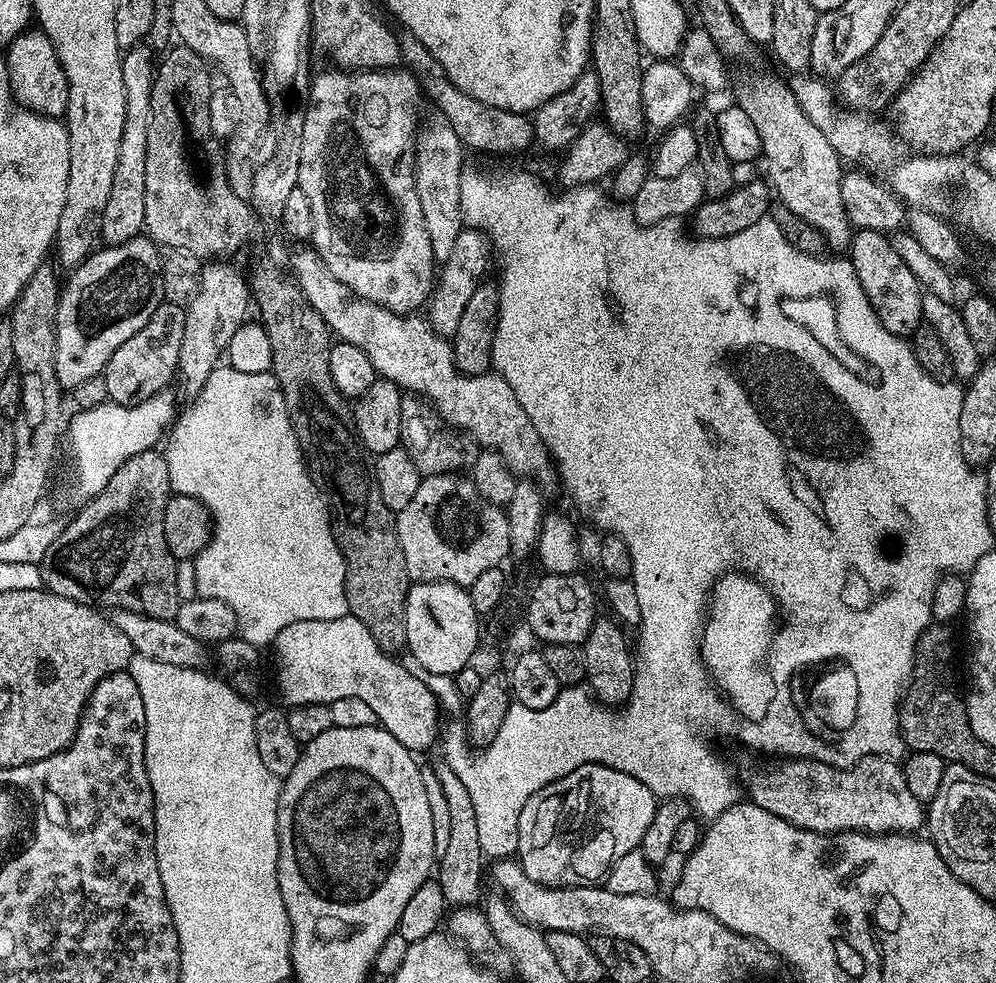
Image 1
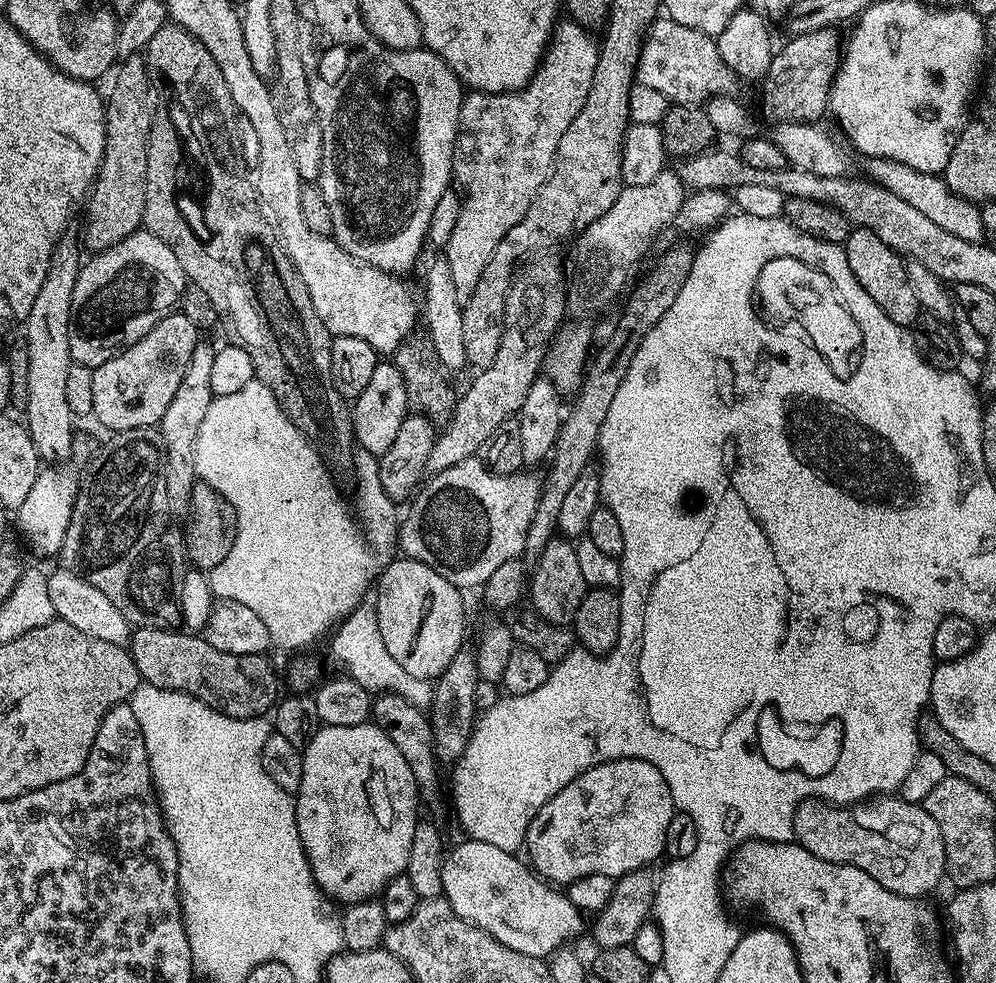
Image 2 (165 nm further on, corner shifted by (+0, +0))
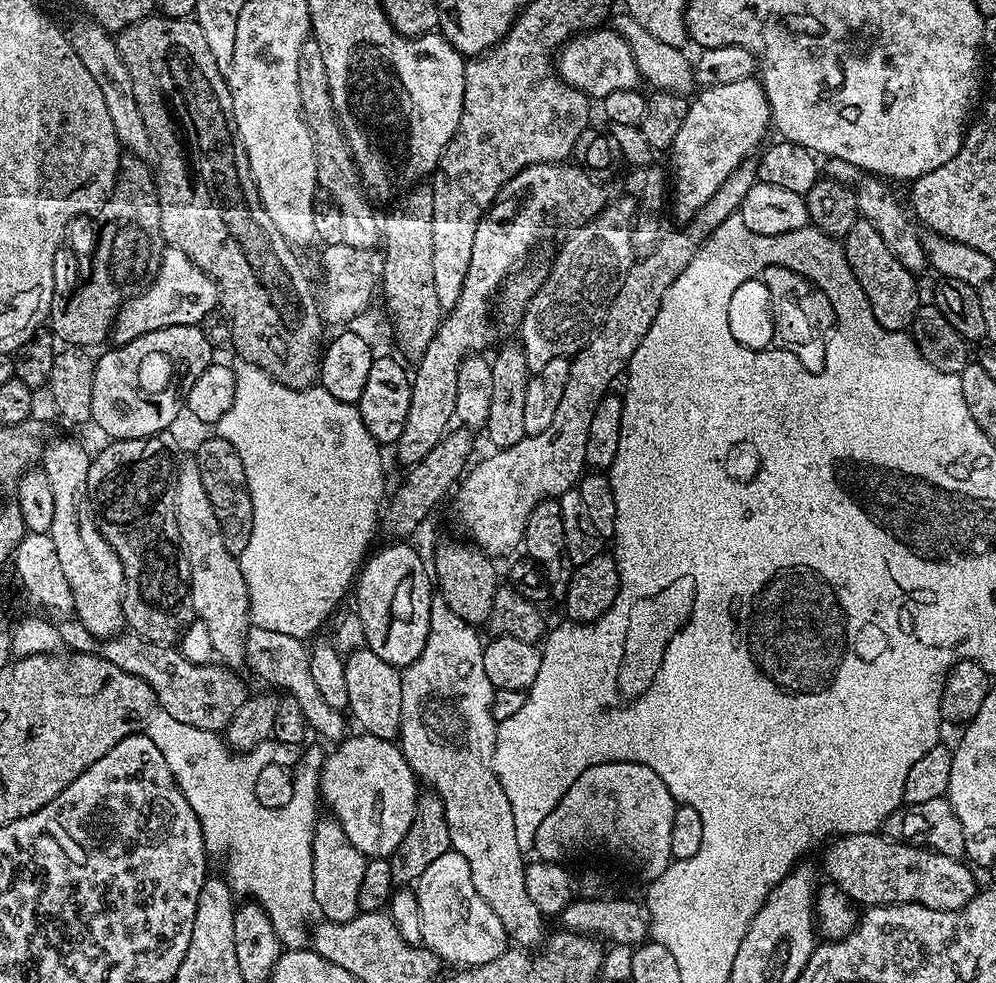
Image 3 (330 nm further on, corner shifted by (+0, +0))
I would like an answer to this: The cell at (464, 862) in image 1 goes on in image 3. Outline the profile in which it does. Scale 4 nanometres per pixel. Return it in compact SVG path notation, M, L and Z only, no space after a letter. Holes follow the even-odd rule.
M368 647L357 648L345 659L346 696L348 698L347 711L361 724L363 731L370 736L377 736L383 740L396 738L400 735L402 722L402 672L390 662L382 662L378 654L374 654Z

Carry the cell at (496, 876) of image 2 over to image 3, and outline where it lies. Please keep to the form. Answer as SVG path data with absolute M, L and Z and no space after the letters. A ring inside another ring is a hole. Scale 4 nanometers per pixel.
M449 851L440 858L430 863L423 870L420 879L414 884L416 893L418 914L421 918L419 939L423 947L434 955L440 957L441 961L452 964L464 964L460 966L479 966L498 958L506 950L506 937L502 922L498 922L498 914L486 906L482 894L474 890L474 880L470 878L470 866L462 854Z

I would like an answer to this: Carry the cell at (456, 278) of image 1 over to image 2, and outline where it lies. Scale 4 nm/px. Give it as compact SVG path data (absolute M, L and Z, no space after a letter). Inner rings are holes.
M564 18L552 30L552 38L544 49L544 57L536 68L532 79L514 92L477 92L469 91L460 104L460 122L456 138L456 151L452 158L452 174L455 183L460 183L462 193L460 209L454 230L442 251L442 258L450 266L450 282L454 282L454 294L463 302L474 294L474 286L478 286L478 278L482 278L482 270L486 262L490 262L494 250L498 250L498 242L518 222L522 222L522 214L530 210L530 202L542 190L552 163L558 150L558 142L562 142L562 134L566 134L566 126L578 118L578 110L582 110L582 102L586 102L586 94L590 94L590 82L594 82L594 66L598 66L600 49L597 37L592 37L589 29L577 24L571 18Z

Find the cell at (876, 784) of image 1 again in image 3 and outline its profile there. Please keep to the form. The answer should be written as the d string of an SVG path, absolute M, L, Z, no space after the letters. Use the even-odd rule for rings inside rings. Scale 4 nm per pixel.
M867 832L836 836L828 846L824 852L827 879L860 906L917 904L939 912L957 912L978 891L973 869L967 863L919 844L906 844L883 834Z

